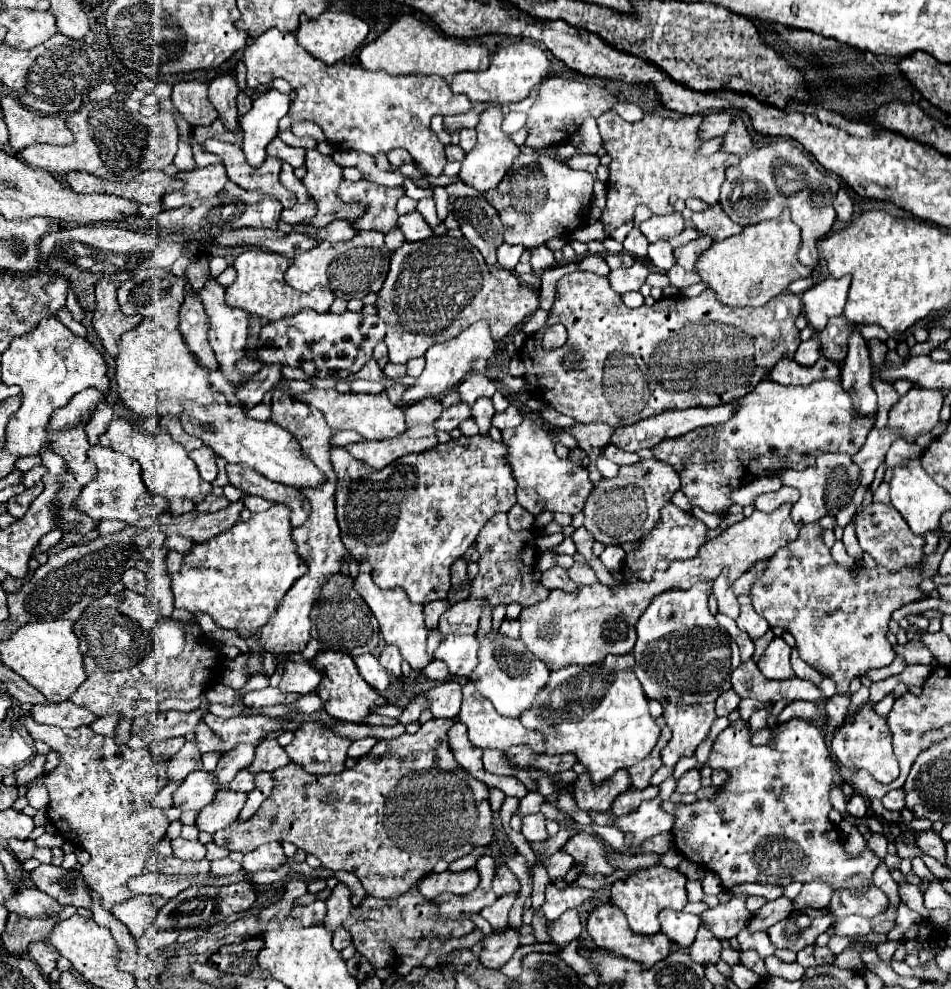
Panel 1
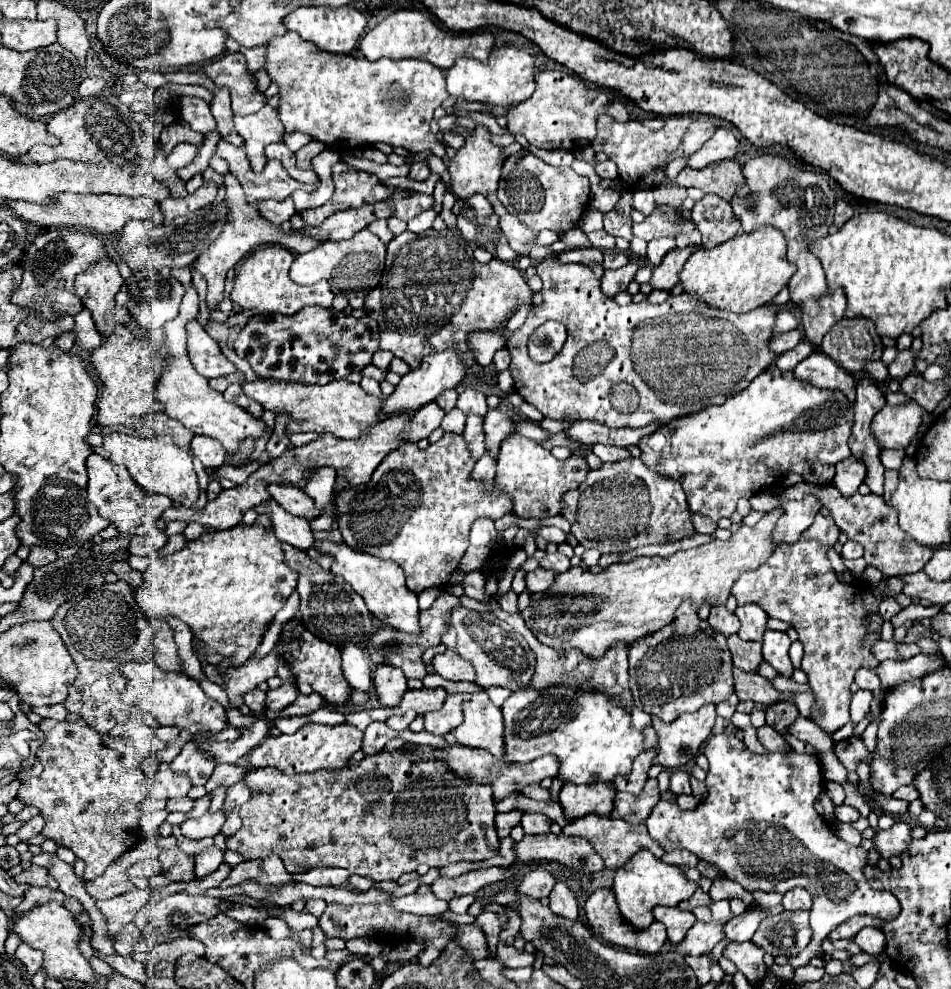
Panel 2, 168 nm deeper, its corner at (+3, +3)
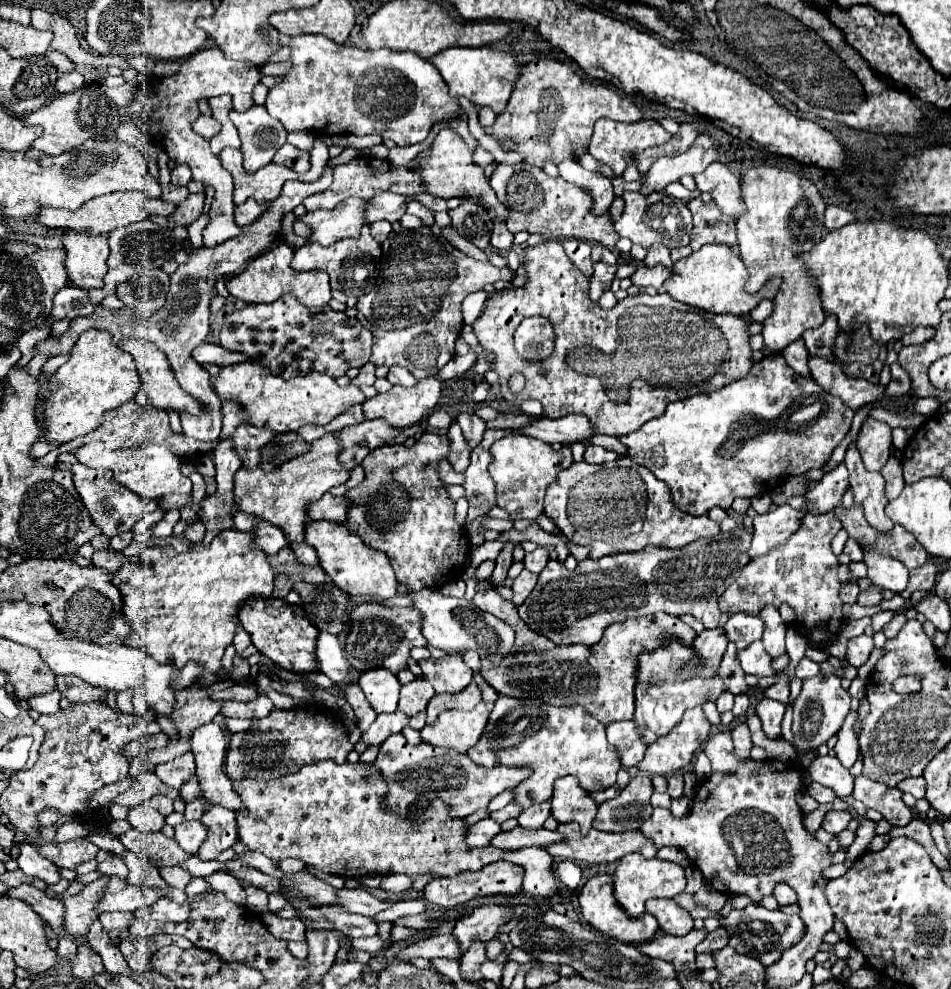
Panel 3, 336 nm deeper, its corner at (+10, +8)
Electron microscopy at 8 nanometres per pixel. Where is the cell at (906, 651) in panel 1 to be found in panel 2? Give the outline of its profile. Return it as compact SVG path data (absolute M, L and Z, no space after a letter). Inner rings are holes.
M876 640L872 644L872 654L878 658L878 660L900 660L900 654L898 654L898 644L896 642L884 642L884 640Z

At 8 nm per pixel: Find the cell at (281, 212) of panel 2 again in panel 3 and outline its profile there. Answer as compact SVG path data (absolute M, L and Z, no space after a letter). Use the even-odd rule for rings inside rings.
M247 199L247 203L243 203L235 209L235 221L239 225L249 225L255 219L259 219L269 207L271 207L271 203L259 203L255 199Z

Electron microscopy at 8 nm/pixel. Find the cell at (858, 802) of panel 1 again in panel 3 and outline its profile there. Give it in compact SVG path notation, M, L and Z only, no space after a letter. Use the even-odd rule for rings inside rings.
M829 811L829 813L825 815L821 827L823 827L825 831L837 835L837 833L841 833L843 829L847 829L849 821L851 821L851 815L849 815L847 811Z

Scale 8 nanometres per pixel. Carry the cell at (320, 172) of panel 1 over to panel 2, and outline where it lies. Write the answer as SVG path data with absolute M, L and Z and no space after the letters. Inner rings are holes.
M346 162L334 164L334 184L336 192L324 206L300 212L308 226L320 226L330 214L346 208L358 208L362 204L388 200L398 190L394 186L382 184L374 174L350 168Z

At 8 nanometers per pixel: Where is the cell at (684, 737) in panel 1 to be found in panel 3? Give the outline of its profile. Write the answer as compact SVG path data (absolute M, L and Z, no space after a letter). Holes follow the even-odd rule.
M701 707L687 709L677 727L673 727L667 735L659 737L655 743L651 743L651 745L647 747L647 753L645 753L645 757L639 761L637 767L639 767L643 773L647 773L647 775L673 775L673 773L677 773L679 769L685 769L685 767L693 761L695 751L701 747L701 743L707 741L709 731L711 731L711 723L707 721L703 709L701 709Z

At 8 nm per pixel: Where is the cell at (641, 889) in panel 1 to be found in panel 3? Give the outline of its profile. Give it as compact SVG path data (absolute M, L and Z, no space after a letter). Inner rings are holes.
M639 853L625 855L615 869L615 899L631 917L639 917L645 911L647 899L675 897L677 893L685 889L685 885L687 885L687 879L685 879L685 871L681 865L671 863L671 861L645 859Z

